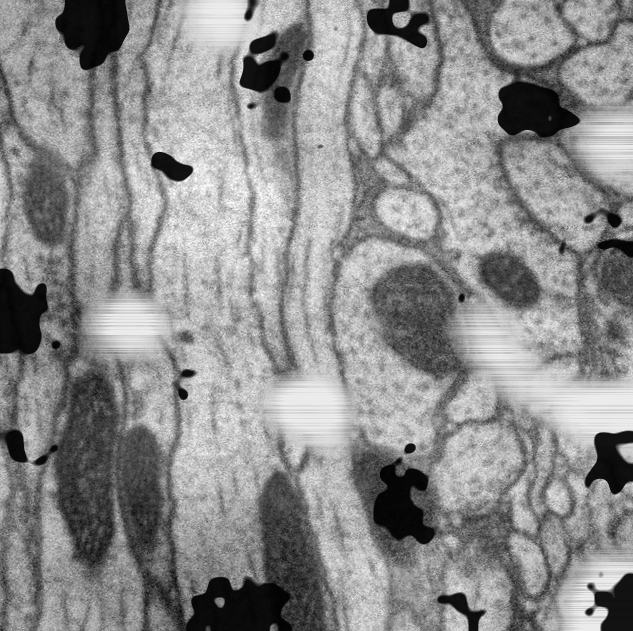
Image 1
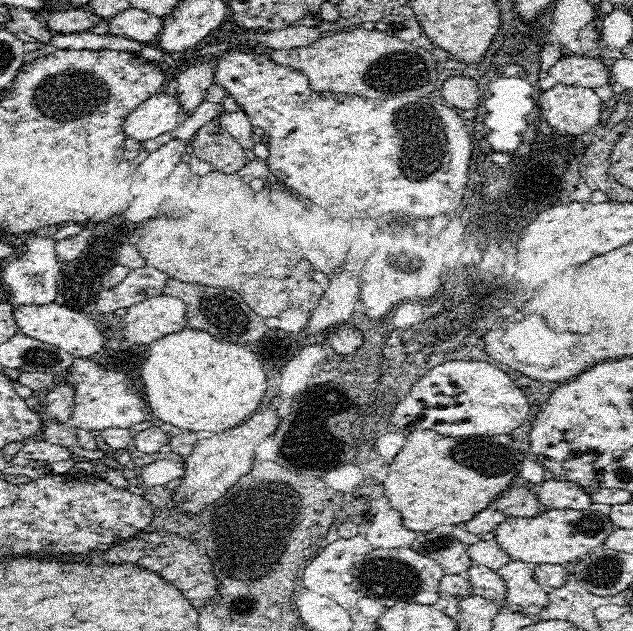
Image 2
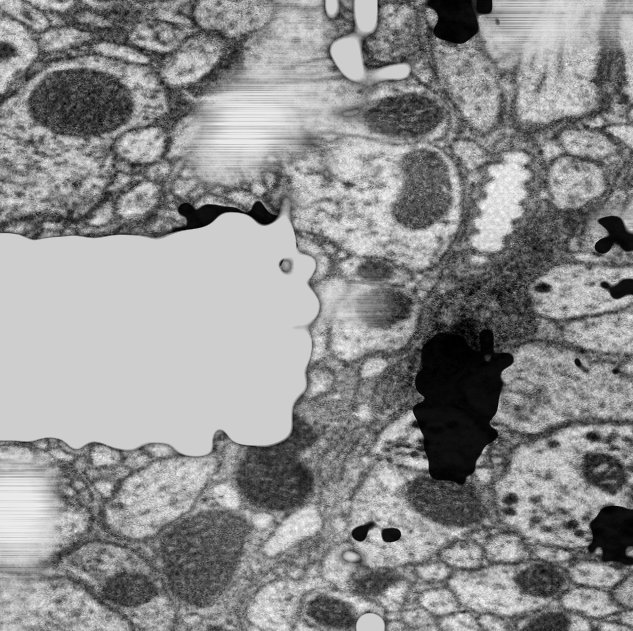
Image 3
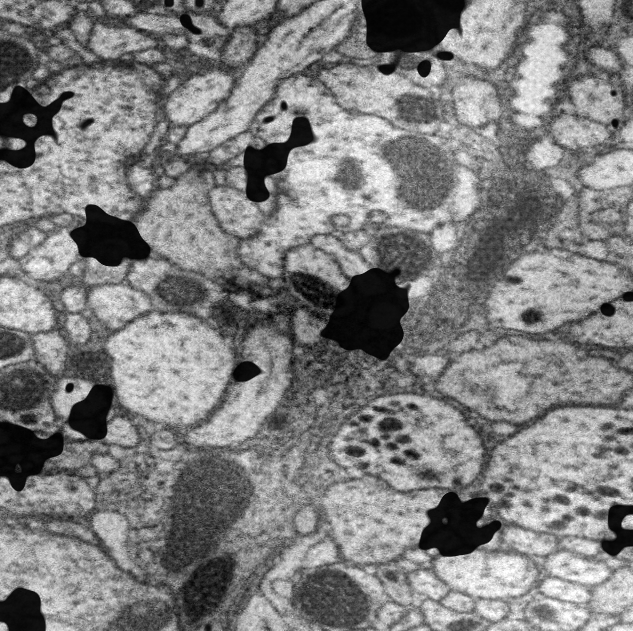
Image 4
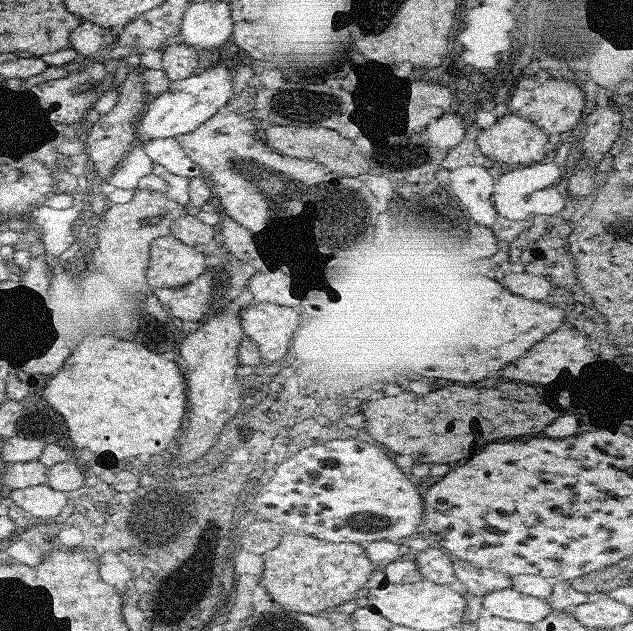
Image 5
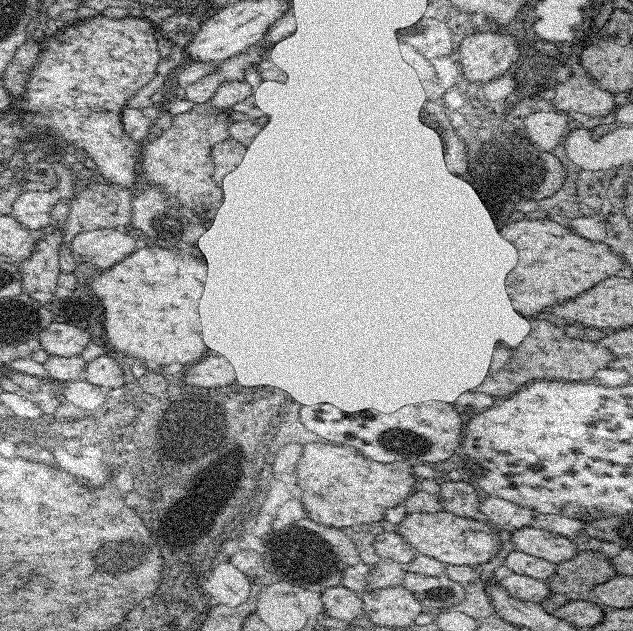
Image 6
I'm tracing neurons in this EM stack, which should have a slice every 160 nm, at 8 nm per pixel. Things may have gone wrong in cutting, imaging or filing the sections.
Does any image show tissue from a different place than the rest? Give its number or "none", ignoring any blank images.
1

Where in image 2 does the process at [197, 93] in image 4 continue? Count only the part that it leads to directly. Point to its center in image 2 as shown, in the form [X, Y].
[160, 114]

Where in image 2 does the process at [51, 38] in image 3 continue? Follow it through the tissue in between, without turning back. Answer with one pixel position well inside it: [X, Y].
[73, 21]

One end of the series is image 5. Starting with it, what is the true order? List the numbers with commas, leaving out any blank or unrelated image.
5, 6, 4, 2, 3

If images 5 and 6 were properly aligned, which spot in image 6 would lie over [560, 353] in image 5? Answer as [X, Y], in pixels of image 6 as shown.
[613, 295]

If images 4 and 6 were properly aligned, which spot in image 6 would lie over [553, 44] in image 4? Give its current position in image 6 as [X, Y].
[560, 22]

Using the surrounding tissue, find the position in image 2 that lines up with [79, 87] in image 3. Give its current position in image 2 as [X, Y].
[67, 82]

